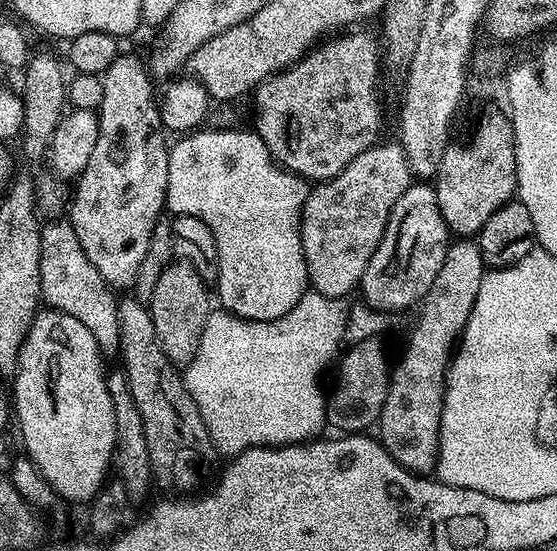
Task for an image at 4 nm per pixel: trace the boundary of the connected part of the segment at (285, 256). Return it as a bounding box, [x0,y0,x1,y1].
[165,128,310,320]

